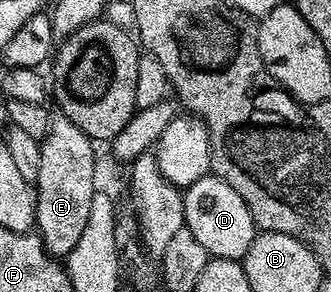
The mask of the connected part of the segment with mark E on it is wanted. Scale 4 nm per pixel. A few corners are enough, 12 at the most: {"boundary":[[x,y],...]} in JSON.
{"boundary":[[60,112],[40,139],[35,230],[58,260],[91,213],[94,139]]}

